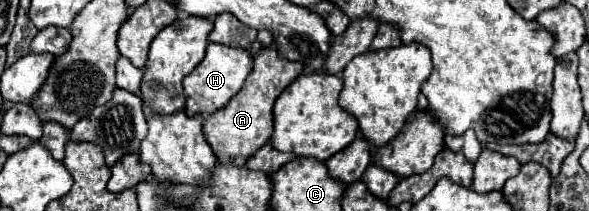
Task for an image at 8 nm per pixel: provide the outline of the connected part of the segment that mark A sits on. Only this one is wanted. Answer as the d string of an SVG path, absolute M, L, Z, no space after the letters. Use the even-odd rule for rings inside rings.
M274 43L264 47L258 55L254 55L254 69L250 73L250 79L246 79L242 91L234 95L234 99L230 99L230 103L222 107L222 111L216 111L204 123L206 141L210 143L214 155L218 157L218 163L232 163L244 167L246 161L270 141L274 131L272 107L278 95L286 89L286 85L290 85L300 73L302 65L282 59Z

